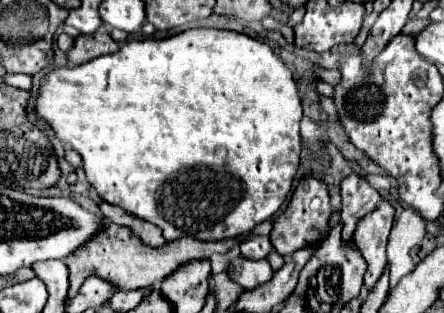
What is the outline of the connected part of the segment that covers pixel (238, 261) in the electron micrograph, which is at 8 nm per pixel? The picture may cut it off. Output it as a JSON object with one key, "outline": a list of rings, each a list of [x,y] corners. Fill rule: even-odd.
{"outline":[[[236,256],[228,262],[228,274],[236,284],[250,290],[258,284],[268,282],[274,272],[272,272],[266,258],[264,260],[250,260],[244,256]]]}

